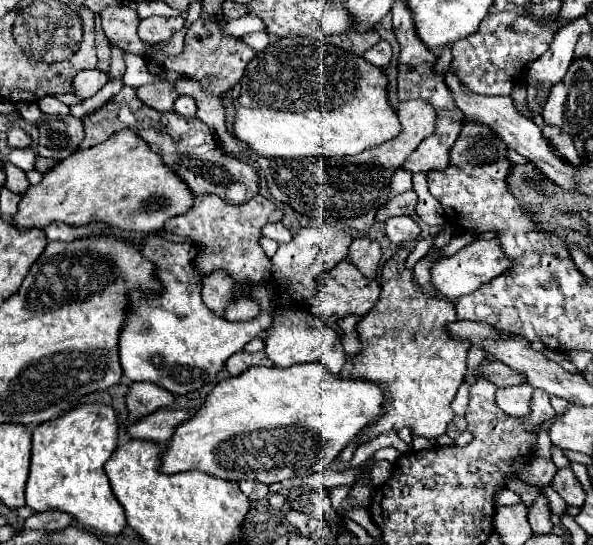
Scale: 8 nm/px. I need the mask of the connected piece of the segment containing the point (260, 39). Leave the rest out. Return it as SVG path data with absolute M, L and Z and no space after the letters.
M253 32L253 34L245 34L241 38L245 44L249 44L253 50L265 50L265 46L269 44L269 36L265 32Z

